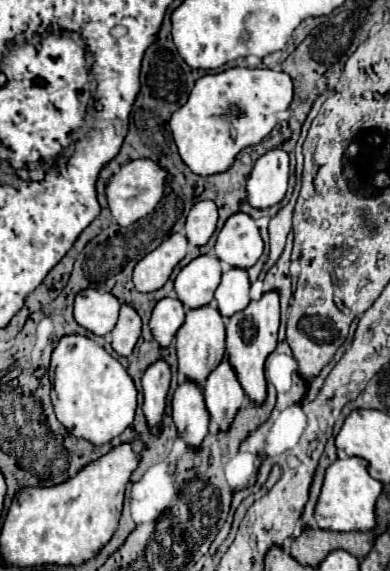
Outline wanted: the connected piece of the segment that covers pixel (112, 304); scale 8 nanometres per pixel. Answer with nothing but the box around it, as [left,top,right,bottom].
[74,286,118,336]

